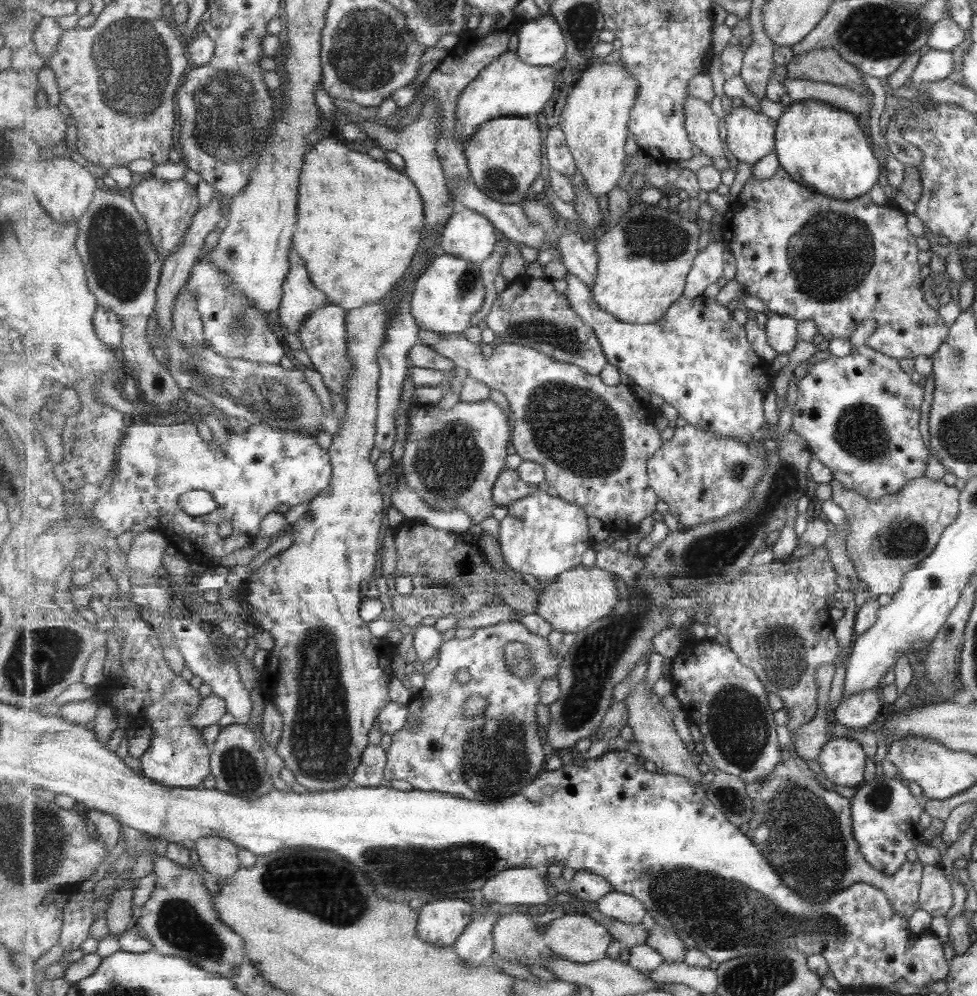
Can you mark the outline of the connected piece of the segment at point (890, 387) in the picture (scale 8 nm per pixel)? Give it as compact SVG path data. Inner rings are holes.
M873 319L859 322L851 334L851 348L847 355L831 355L807 370L798 382L799 397L793 418L793 431L807 440L814 456L827 466L832 480L871 500L897 494L907 482L924 477L927 464L927 448L917 430L919 404L923 398L921 384L917 386L911 382L911 378L899 368L897 359L866 345L875 327Z

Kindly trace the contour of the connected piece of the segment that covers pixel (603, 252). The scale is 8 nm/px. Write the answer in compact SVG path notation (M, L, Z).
M634 204L627 216L619 221L615 228L607 229L597 239L597 252L600 256L599 274L595 288L592 289L595 300L603 310L610 312L621 322L651 324L661 322L668 310L684 296L689 273L700 253L701 227L684 215L671 214L655 206Z

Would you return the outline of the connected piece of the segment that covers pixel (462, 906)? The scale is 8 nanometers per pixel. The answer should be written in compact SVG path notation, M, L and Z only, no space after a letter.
M447 899L422 907L418 934L437 947L453 947L471 925L473 906L463 899Z

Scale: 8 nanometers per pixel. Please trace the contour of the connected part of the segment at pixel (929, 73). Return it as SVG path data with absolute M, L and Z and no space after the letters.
M930 49L920 57L918 66L909 76L909 80L913 83L940 81L949 76L951 71L953 71L952 53Z

